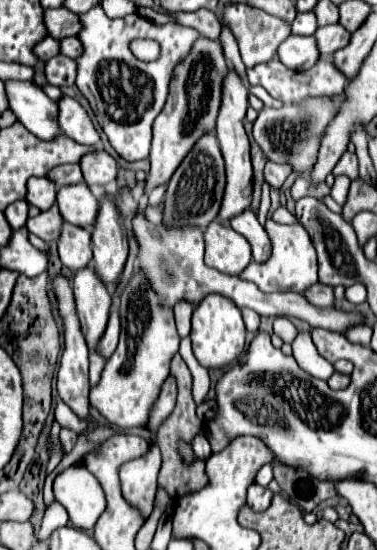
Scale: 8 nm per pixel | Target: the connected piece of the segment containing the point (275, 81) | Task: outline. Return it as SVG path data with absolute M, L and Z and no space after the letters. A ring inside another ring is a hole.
M321 56L317 62L319 64L315 64L309 70L295 72L295 70L285 68L277 58L273 58L269 62L263 62L263 64L257 64L253 68L247 68L247 80L249 80L249 84L263 86L275 100L281 100L285 104L293 104L297 100L305 100L305 96L337 96L337 94L343 94L347 78L341 74L341 70L335 68L333 60Z

